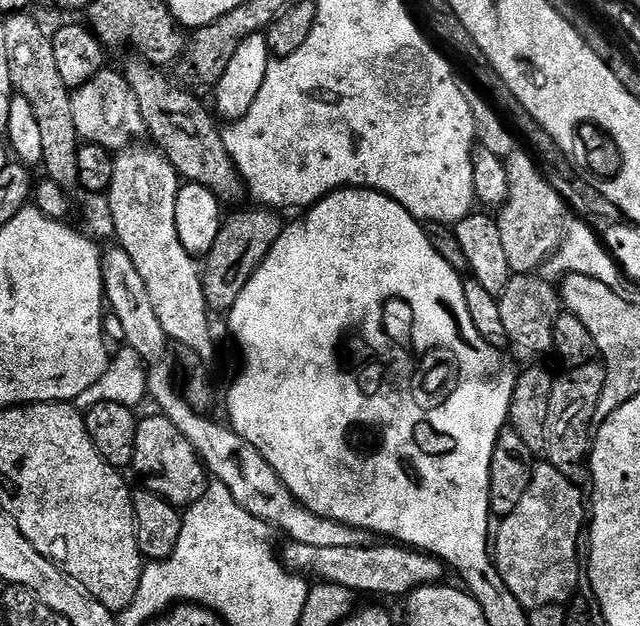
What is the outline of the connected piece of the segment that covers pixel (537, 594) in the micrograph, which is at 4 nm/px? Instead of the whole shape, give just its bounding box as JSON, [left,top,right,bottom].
[492,462,584,610]

